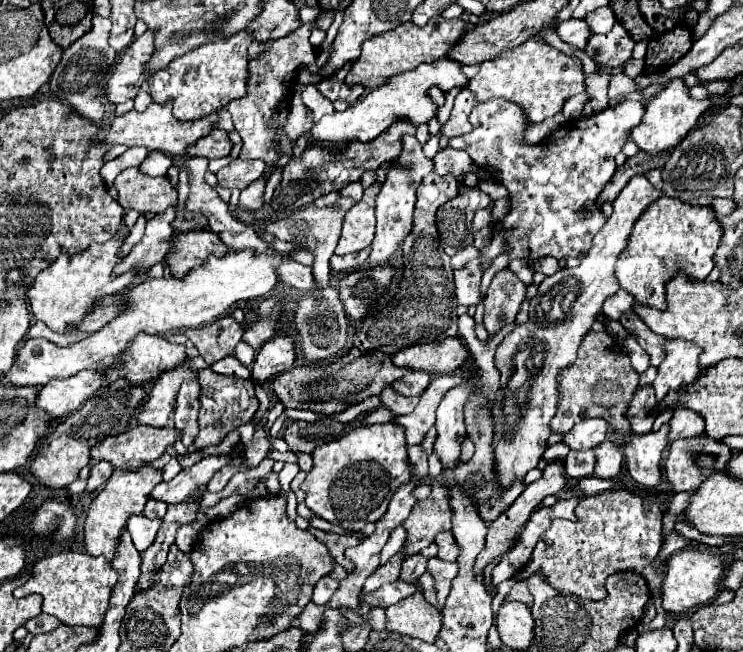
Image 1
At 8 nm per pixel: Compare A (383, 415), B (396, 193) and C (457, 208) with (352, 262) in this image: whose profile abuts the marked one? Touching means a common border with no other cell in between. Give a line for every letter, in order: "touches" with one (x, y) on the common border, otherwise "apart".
A: apart
B: touches (368, 256)
C: apart

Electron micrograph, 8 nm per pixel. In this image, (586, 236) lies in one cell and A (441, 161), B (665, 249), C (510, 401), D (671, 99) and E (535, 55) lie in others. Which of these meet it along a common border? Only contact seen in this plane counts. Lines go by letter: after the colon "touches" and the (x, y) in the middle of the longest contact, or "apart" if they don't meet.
A: touches (465, 152)
B: apart
C: touches (593, 239)
D: touches (640, 120)
E: touches (512, 103)

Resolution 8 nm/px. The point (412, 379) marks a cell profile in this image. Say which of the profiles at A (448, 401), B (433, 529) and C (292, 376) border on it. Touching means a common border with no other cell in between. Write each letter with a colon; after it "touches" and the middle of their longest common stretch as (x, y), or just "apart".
A: apart
B: apart
C: touches (401, 377)

